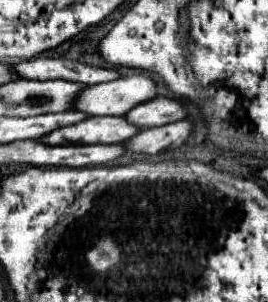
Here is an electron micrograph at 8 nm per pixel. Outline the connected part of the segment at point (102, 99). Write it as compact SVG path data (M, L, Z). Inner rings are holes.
M132 73L110 83L84 87L76 95L72 109L88 115L124 115L154 95L156 83L144 73Z

